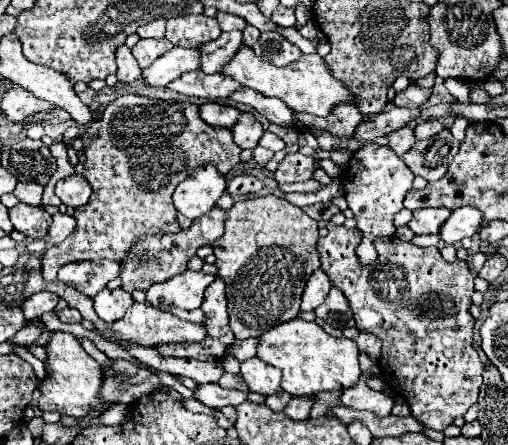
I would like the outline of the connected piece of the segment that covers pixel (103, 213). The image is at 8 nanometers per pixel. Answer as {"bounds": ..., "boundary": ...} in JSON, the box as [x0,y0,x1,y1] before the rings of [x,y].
{"bounds":[42,94,242,280],"boundary":[[[134,94],[120,96],[82,132],[80,138],[86,148],[82,174],[92,186],[92,196],[86,206],[76,208],[76,230],[70,238],[46,250],[42,258],[46,280],[54,280],[58,270],[68,262],[100,258],[122,262],[142,236],[180,232],[172,204],[178,182],[204,164],[212,164],[226,176],[240,164],[242,152],[242,148],[234,144],[230,130],[214,128],[200,120],[196,104],[186,100],[154,100]]]}

